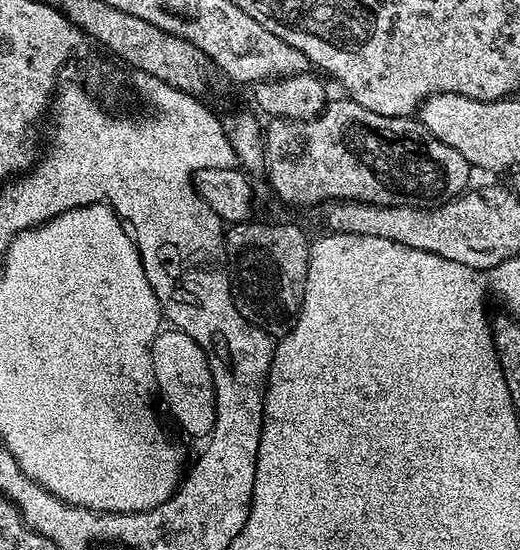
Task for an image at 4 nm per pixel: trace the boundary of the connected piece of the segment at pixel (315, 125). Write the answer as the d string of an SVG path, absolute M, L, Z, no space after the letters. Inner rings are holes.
M343 96L340 102L328 101L327 107L315 118L309 120L272 117L268 122L271 123L268 126L266 123L265 129L262 131L267 182L271 185L272 192L281 201L289 202L293 206L307 206L310 202L326 204L336 200L341 202L368 202L374 206L405 206L408 204L450 202L451 199L459 197L468 189L469 183L467 181L470 180L471 174L473 174L473 168L467 163L465 156L461 156L461 152L457 152L457 148L449 148L449 144L441 144L441 140L437 140L437 136L433 136L433 132L429 132L429 128L425 128L414 117L394 118L393 116L381 116L377 112L369 112L369 108L365 108L361 104L352 102L350 97L347 96Z

